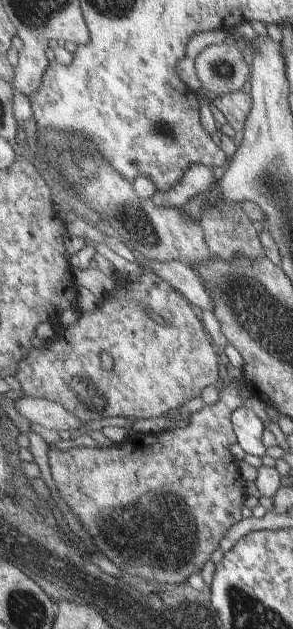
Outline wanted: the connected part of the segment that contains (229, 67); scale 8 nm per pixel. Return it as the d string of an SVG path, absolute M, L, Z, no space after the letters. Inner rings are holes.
M233 42L210 44L193 61L199 89L210 98L241 90L249 77L246 53L238 52Z

